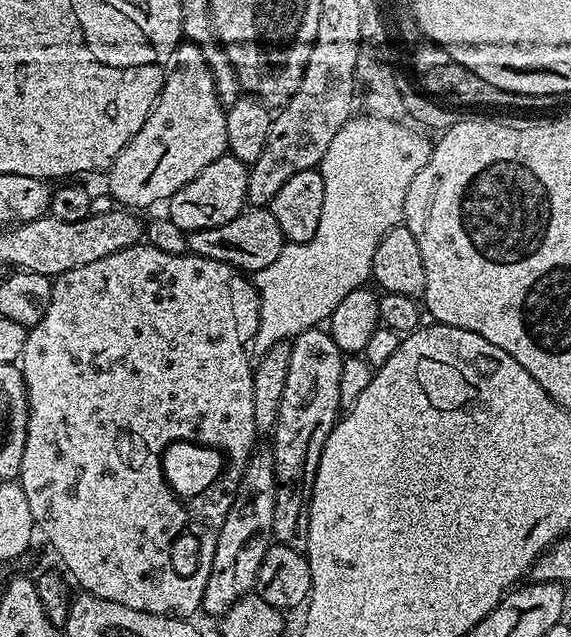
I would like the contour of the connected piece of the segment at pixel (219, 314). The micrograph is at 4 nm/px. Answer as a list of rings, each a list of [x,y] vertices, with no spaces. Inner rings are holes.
[[[149,244],[131,246],[122,252],[114,252],[114,256],[102,256],[102,260],[94,260],[94,264],[82,264],[82,268],[70,268],[64,274],[55,275],[50,308],[46,308],[46,316],[42,316],[42,320],[28,331],[26,348],[18,363],[24,371],[24,383],[28,389],[28,431],[18,481],[22,492],[26,492],[30,516],[35,520],[39,533],[48,537],[48,542],[56,549],[61,564],[80,585],[79,589],[95,598],[110,600],[114,604],[126,604],[126,608],[134,608],[138,612],[166,614],[170,618],[187,619],[192,616],[188,614],[201,609],[200,601],[204,595],[206,580],[210,576],[220,523],[238,492],[242,472],[248,467],[248,462],[257,449],[258,431],[254,420],[252,379],[254,366],[251,361],[230,362],[230,350],[226,350],[226,332],[230,324],[226,324],[226,312],[222,312],[222,308],[216,308],[216,304],[224,296],[224,289],[233,283],[232,274],[234,275],[233,267],[225,262],[202,258],[199,254],[187,252],[170,255],[169,252],[162,252]],[[174,441],[211,446],[221,451],[226,459],[220,478],[210,489],[212,506],[204,510],[208,517],[208,527],[200,534],[200,567],[189,578],[183,578],[172,567],[172,541],[179,536],[180,529],[184,526],[184,516],[180,512],[170,512],[170,489],[163,476],[161,458],[165,448]]]

